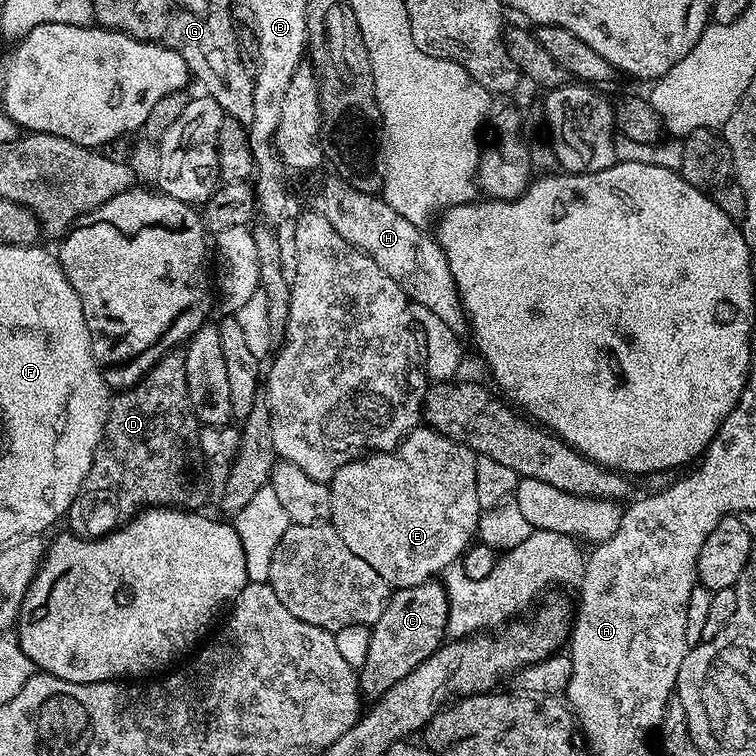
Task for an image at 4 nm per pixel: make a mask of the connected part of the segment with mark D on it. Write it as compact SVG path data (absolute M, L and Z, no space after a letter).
M170 351L135 386L117 391L111 397L106 426L96 447L92 465L84 485L68 508L67 531L73 536L95 538L124 527L138 510L150 507L203 509L203 504L208 500L210 485L206 461L200 449L201 427L188 397L183 351Z

